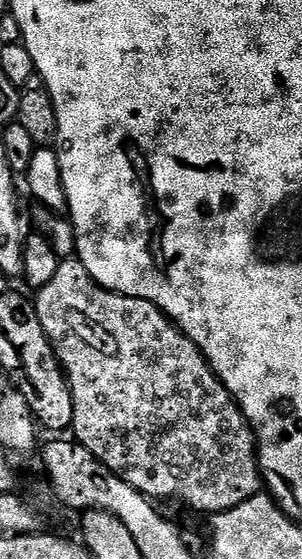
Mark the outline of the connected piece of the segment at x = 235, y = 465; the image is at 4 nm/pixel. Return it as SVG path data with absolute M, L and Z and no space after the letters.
M78 259L61 260L58 271L54 271L54 279L50 279L50 283L46 283L46 287L42 287L35 294L34 304L38 319L42 323L42 331L46 331L48 342L52 344L52 352L64 367L68 389L74 399L71 432L75 440L85 445L111 473L117 473L126 483L130 483L130 487L134 487L149 499L169 497L172 501L181 501L182 504L189 505L200 513L208 513L207 515L224 513L261 492L262 478L255 433L230 395L230 391L226 391L224 384L216 378L216 372L208 366L208 360L202 355L202 351L180 328L168 320L167 315L157 305L146 299L109 293L93 279L90 271L86 271L86 267Z

